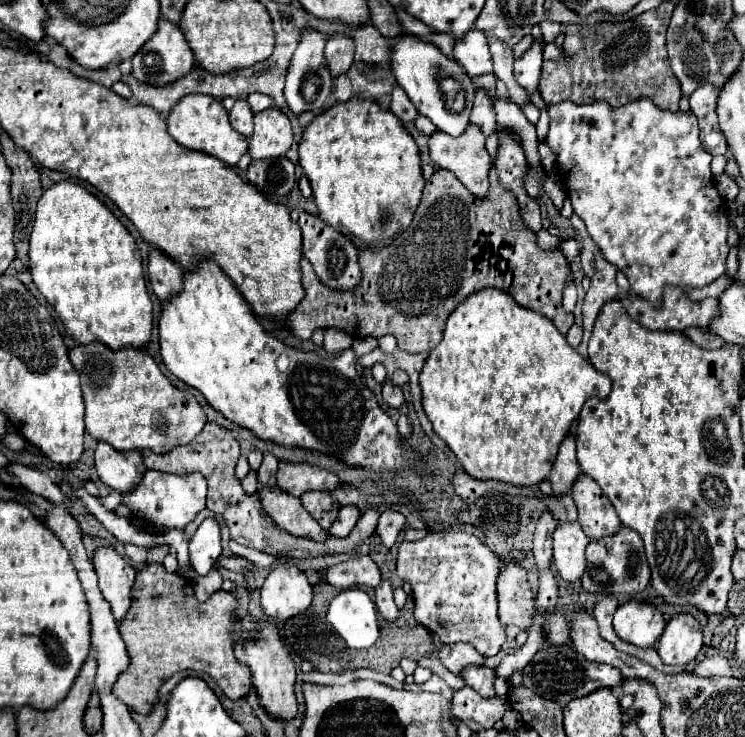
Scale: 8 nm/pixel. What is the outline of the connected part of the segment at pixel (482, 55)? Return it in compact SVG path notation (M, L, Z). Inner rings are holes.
M471 30L465 34L465 38L455 40L453 58L471 78L493 72L493 60L489 54L487 38L481 30Z

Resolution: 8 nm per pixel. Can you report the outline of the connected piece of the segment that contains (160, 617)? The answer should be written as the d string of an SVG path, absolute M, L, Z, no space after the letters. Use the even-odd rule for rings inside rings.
M149 564L147 568L139 570L133 582L133 604L125 614L125 620L119 622L119 632L129 652L129 668L117 678L117 684L113 686L113 696L117 696L131 710L147 714L153 702L157 700L159 686L167 678L171 678L179 670L195 670L195 672L207 672L225 692L227 698L231 700L243 698L251 688L251 672L233 654L233 642L247 638L247 632L241 626L237 626L235 606L237 606L235 594L225 590L217 590L207 602L197 602L193 596L193 588L187 584L187 578L179 574L169 574L161 564Z

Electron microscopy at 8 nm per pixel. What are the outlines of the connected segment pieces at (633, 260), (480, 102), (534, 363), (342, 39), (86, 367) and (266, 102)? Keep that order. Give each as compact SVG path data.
M649 98L633 100L631 104L625 104L621 108L609 108L609 104L605 104L605 102L587 104L587 106L561 102L561 104L549 106L549 118L551 118L551 124L549 124L549 134L547 134L547 144L557 154L559 180L563 184L565 194L569 196L569 200L573 204L573 212L585 222L589 236L595 240L597 248L601 248L603 256L611 264L621 268L623 274L629 278L631 292L635 296L639 296L639 298L651 302L655 308L659 308L661 302L663 302L665 286L673 286L673 288L681 288L683 292L689 292L691 288L703 288L703 286L711 284L713 280L717 280L721 274L725 274L725 258L727 258L727 252L729 252L725 202L723 202L723 198L719 196L719 192L715 188L715 178L711 174L711 154L703 150L699 134L687 134L687 132L699 132L697 116L691 110L689 112L661 110L661 108L657 108L657 104L651 104Z
M477 88L477 92L475 92L475 100L473 100L473 108L471 108L471 122L477 124L483 130L483 134L491 134L497 130L493 104L489 104L489 96L485 96L485 92L481 92L481 88Z
M487 288L487 290L475 292L473 296L465 298L449 314L449 320L445 324L445 332L443 332L443 340L429 352L429 356L425 360L425 368L423 368L421 376L419 376L419 384L421 384L421 398L423 398L425 416L431 420L435 434L455 452L455 456L463 464L465 472L471 478L477 478L477 480L499 480L499 482L513 484L513 486L535 486L535 484L543 482L549 476L551 466L553 466L553 462L557 458L559 444L569 434L569 426L579 416L579 410L581 410L583 402L589 396L607 398L607 394L611 392L609 376L597 372L575 348L571 348L567 344L565 336L561 336L557 332L557 328L553 328L553 322L547 316L537 314L537 312L529 312L527 308L521 308L513 300L513 296L509 296L507 292L501 292L497 288Z
M333 34L327 40L325 46L325 60L329 64L329 70L333 76L343 74L351 68L355 54L355 40L345 36L345 34Z
M95 342L91 346L71 348L69 358L81 376L85 424L95 440L105 440L123 452L143 448L169 452L179 444L193 442L203 424L207 424L203 406L185 390L175 388L155 360L141 348L127 346L111 350Z
M251 92L247 96L247 102L249 102L253 112L261 112L261 110L267 110L269 106L275 106L275 102L269 96L261 96L259 92Z

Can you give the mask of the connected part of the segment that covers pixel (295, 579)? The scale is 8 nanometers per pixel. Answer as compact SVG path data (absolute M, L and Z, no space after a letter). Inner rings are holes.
M293 564L275 566L261 586L261 608L269 618L287 620L307 610L313 588L303 570Z

